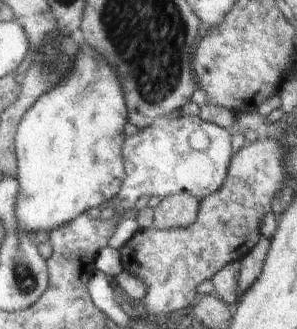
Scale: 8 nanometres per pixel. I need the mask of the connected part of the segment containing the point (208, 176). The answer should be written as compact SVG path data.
M168 116L156 118L147 128L125 137L122 144L122 155L125 167L125 178L121 190L115 199L120 212L134 213L135 203L142 195L158 195L165 198L176 194L187 193L198 201L217 192L227 178L229 163L234 155L231 146L231 134L227 129L216 124L202 121L198 116L169 119Z

